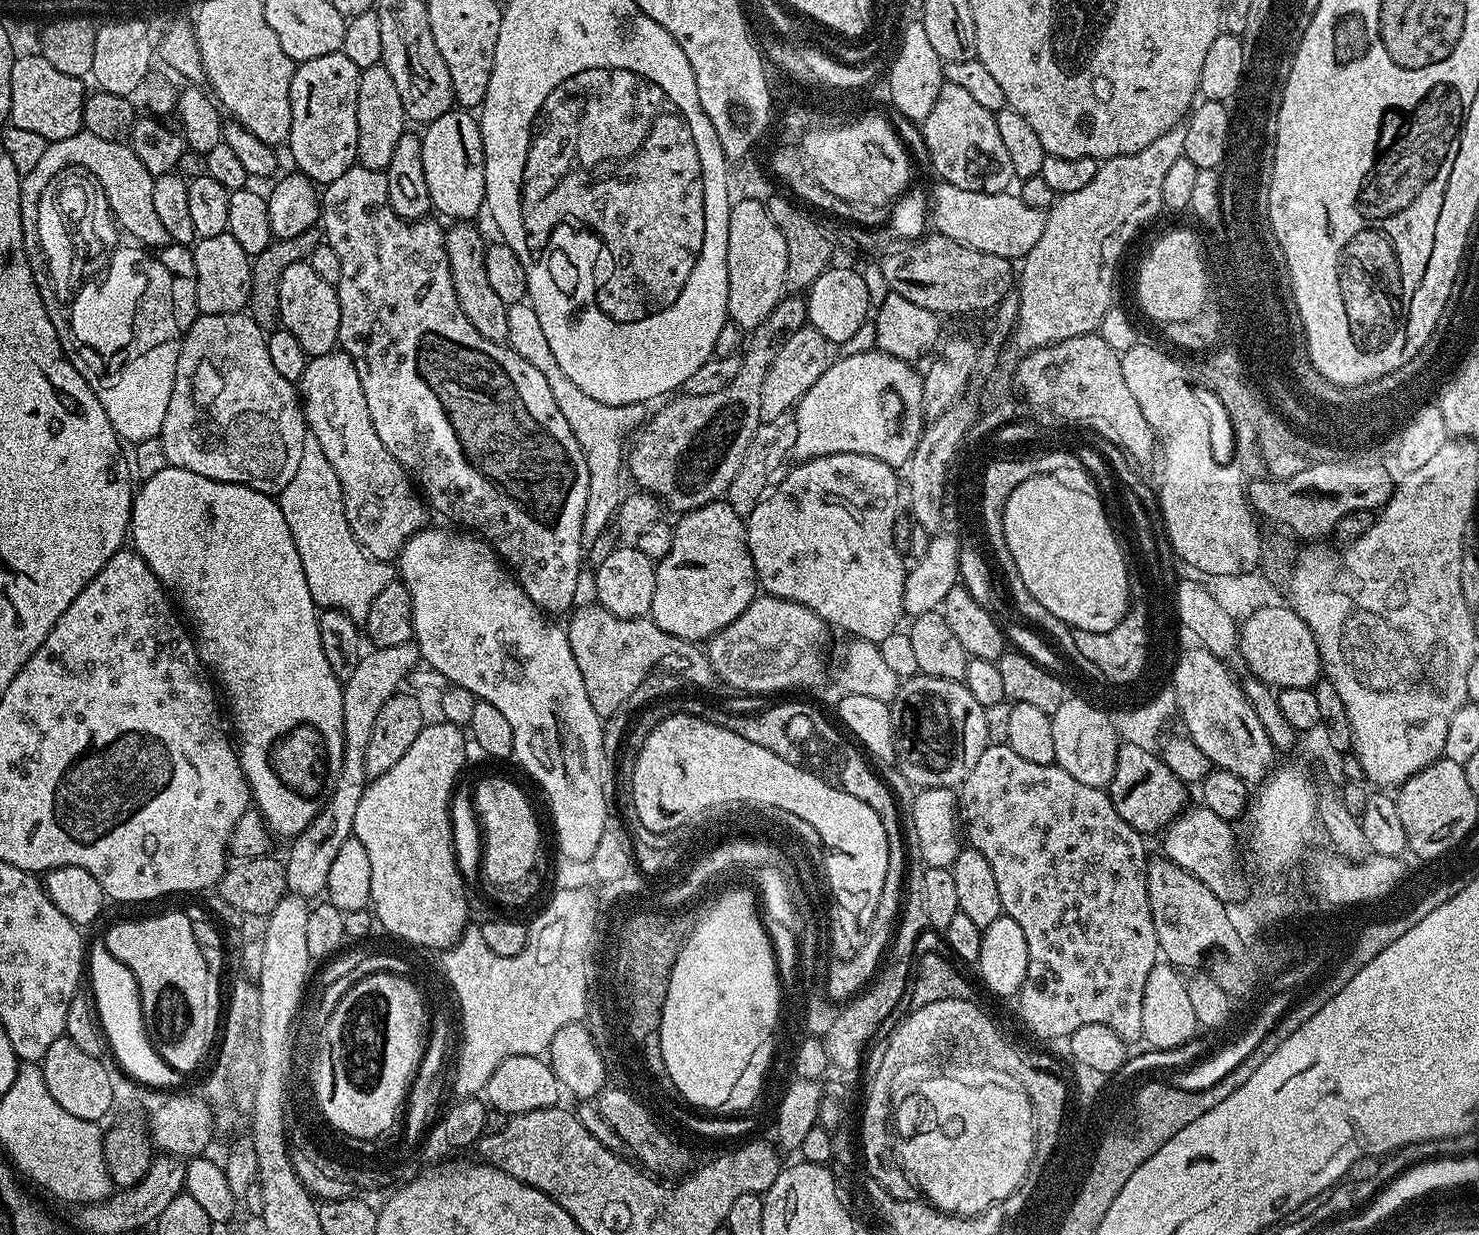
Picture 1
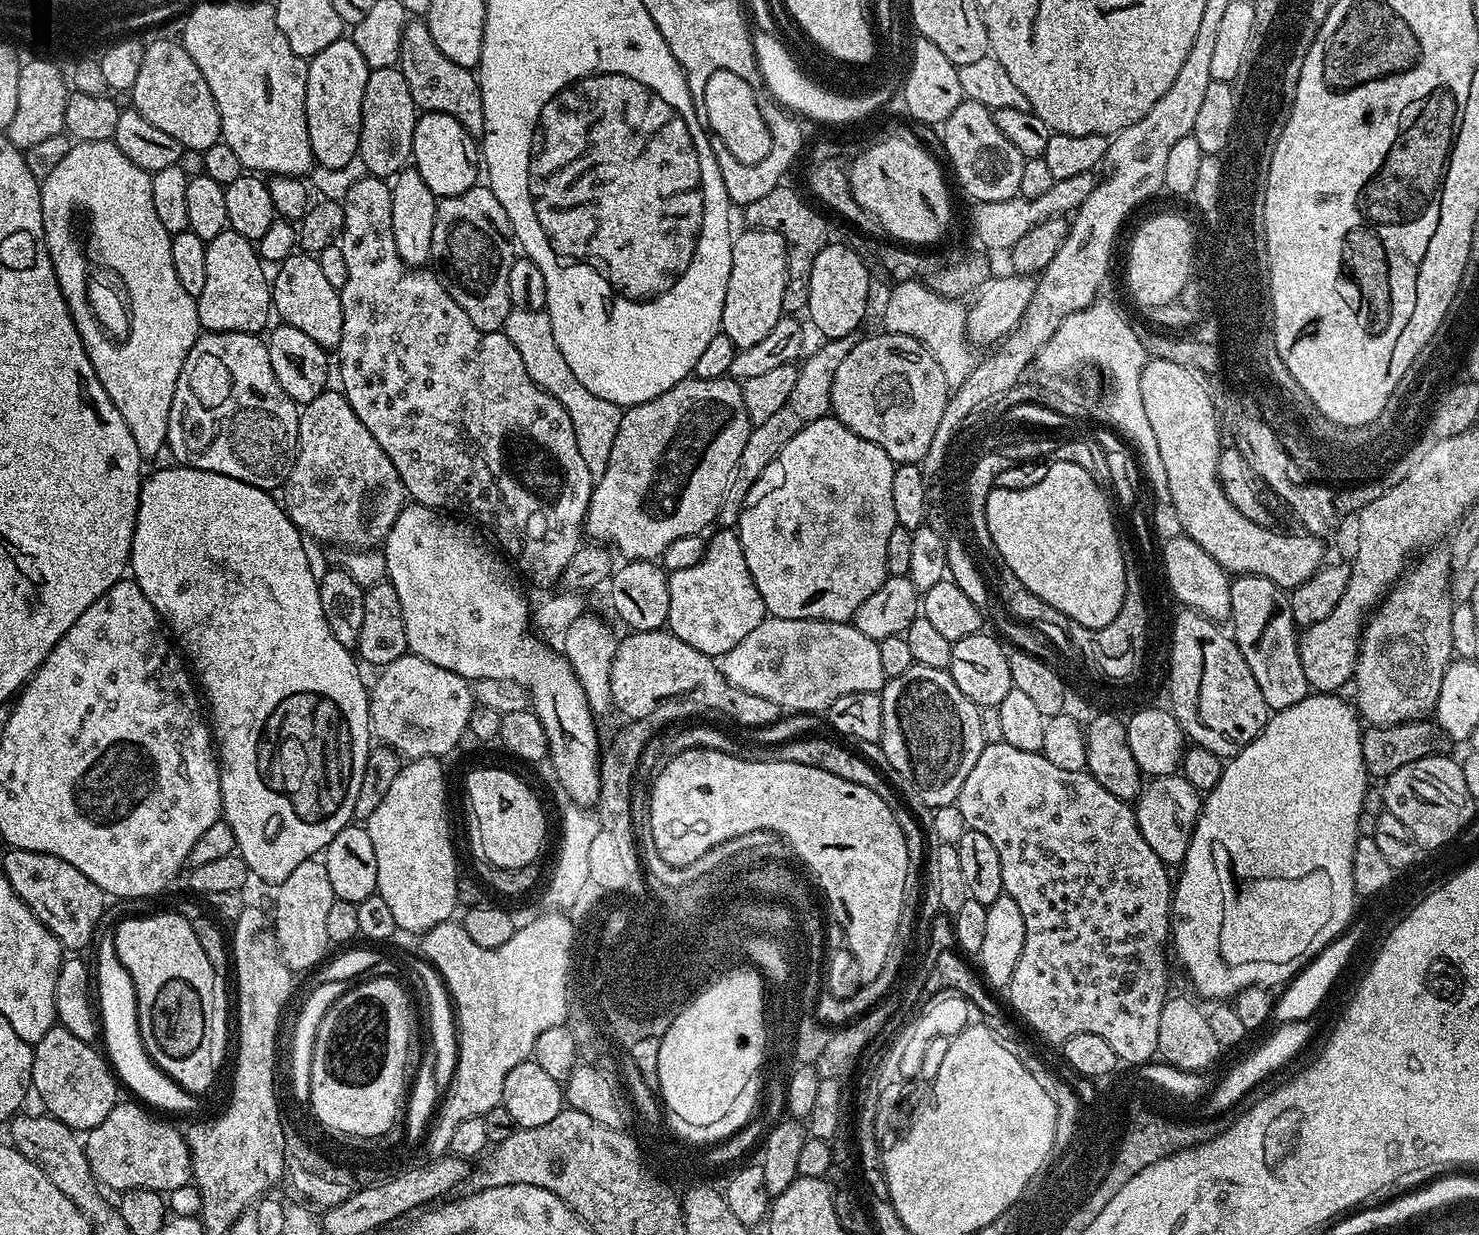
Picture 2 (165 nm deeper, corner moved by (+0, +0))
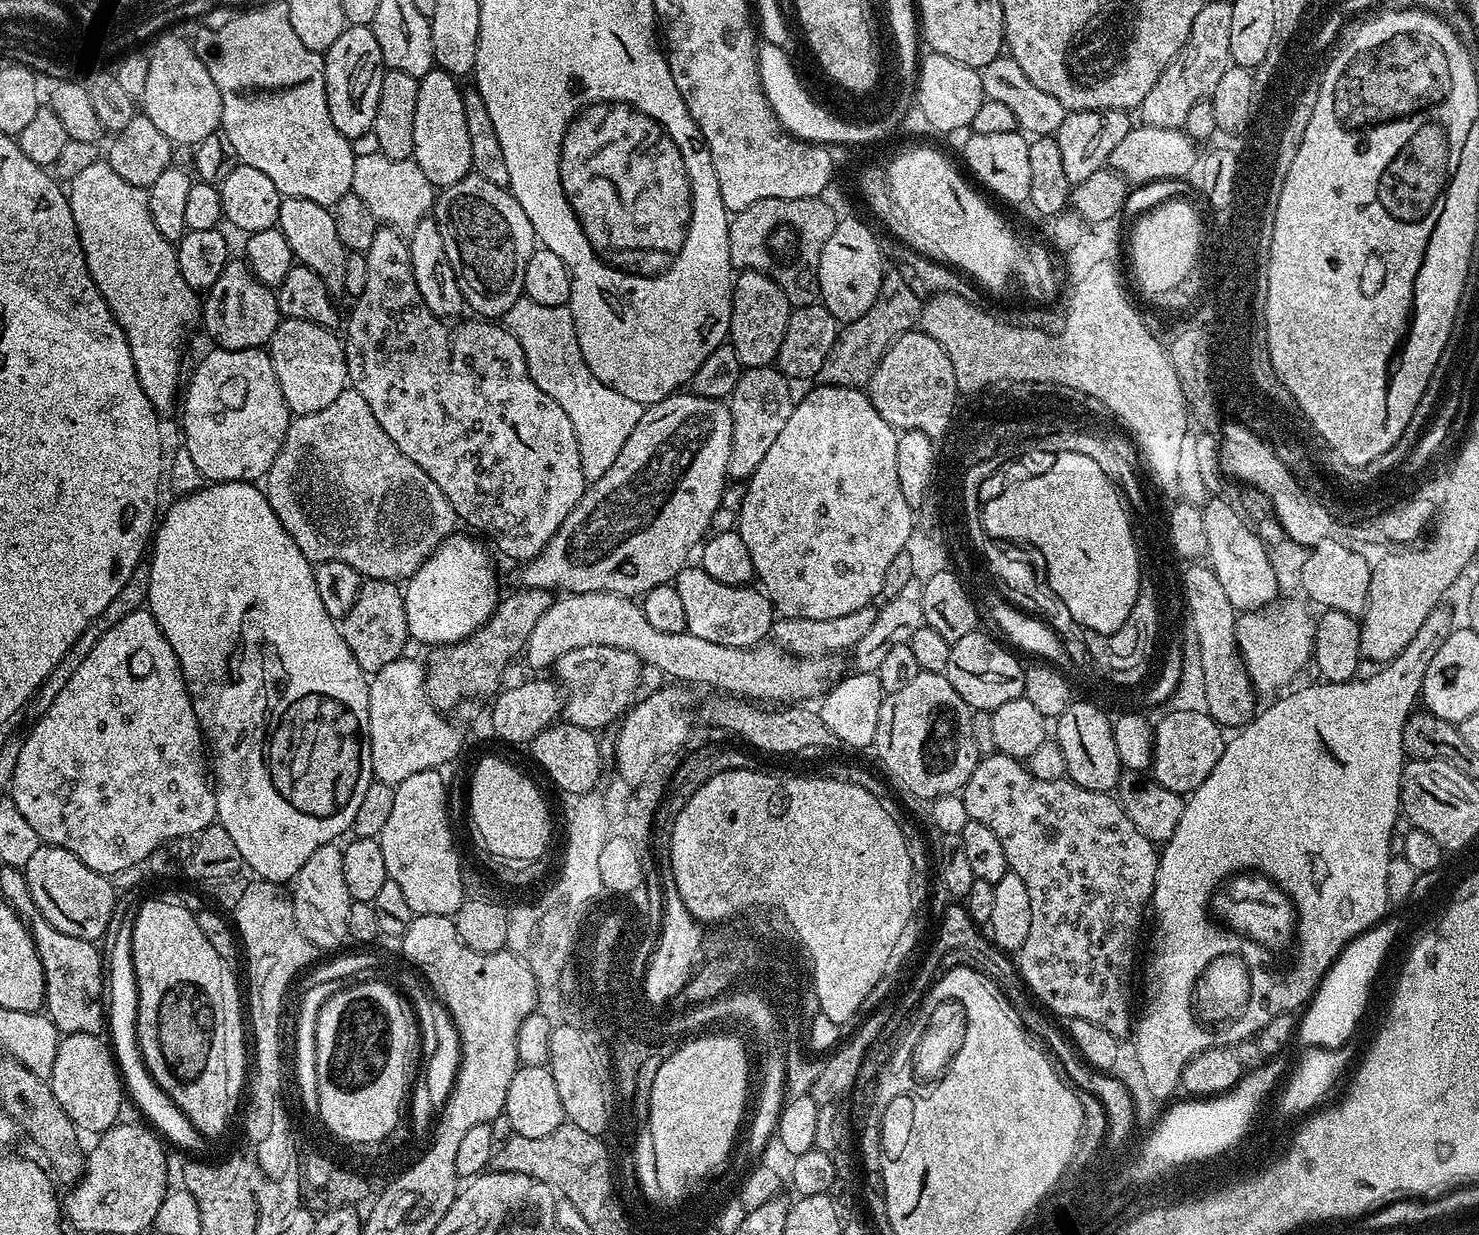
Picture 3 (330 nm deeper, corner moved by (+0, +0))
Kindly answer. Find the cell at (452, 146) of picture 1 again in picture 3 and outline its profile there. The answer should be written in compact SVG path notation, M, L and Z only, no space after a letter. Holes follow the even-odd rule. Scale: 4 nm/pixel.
M435 66L418 80L418 98L414 102L416 137L411 159L415 160L436 190L449 188L473 171L470 134L466 134L464 98L462 88L456 84L459 84L457 77Z

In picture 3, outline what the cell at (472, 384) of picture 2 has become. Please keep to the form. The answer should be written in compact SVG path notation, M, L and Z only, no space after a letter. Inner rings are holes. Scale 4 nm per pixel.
M380 226L371 233L368 247L363 253L364 272L362 268L362 287L359 289L360 297L348 316L348 325L342 331L342 343L344 345L344 366L348 371L347 383L366 400L366 406L370 408L370 414L378 418L378 426L386 430L390 442L410 458L430 477L434 486L443 494L448 502L448 507L456 512L472 528L485 532L496 543L500 552L505 552L512 560L527 562L544 548L549 537L560 523L564 521L566 514L580 501L580 495L585 490L586 481L580 463L578 462L578 444L574 438L574 430L570 426L570 418L562 414L562 406L554 402L530 378L526 370L526 358L522 354L522 346L518 338L509 332L507 327L496 322L481 322L471 318L465 324L460 322L445 322L441 317L434 315L422 302L418 294L418 286L412 277L412 267L408 264L408 246L403 235L399 236L397 229L392 226Z

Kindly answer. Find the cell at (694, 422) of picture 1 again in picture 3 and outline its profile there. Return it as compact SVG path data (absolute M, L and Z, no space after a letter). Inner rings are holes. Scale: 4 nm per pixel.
M677 390L671 396L647 405L641 411L636 424L629 430L625 441L622 442L622 448L618 450L610 470L606 470L606 474L602 474L602 478L591 481L585 487L584 492L580 495L580 501L566 514L564 521L554 530L544 548L521 567L524 569L520 572L519 583L525 588L546 588L559 590L564 594L569 592L613 592L619 596L633 598L648 592L654 586L669 583L676 573L685 567L687 560L684 559L687 558L688 551L692 547L693 551L705 539L712 522L712 515L716 513L721 500L724 499L726 491L724 480L726 481L728 473L728 458L731 449L732 419L728 413L728 405L723 399L714 396L697 396L691 390Z

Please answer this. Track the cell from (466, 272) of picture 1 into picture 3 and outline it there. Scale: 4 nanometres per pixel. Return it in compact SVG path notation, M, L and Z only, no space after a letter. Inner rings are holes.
M469 174L461 178L458 182L454 182L449 188L439 189L438 195L435 197L432 210L430 213L431 219L435 220L438 226L438 234L442 234L442 250L447 267L452 267L452 276L456 279L454 284L455 291L462 294L465 305L469 309L473 308L475 315L480 318L502 318L510 310L510 306L514 306L516 300L521 299L524 290L524 267L528 261L528 255L531 254L534 245L537 243L535 234L532 233L530 222L526 218L526 214L522 210L522 206L518 206L518 202L512 196L507 188L499 188L494 186L494 182L486 182L486 178Z

